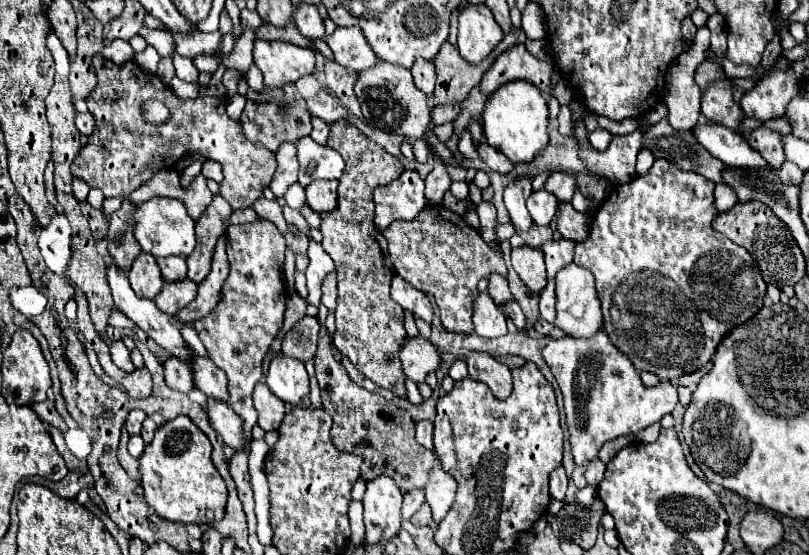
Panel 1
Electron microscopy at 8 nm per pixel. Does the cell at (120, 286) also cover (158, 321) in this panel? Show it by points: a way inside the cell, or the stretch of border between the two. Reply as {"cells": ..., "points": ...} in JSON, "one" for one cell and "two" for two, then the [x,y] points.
{"cells":"one","points":[[138,307]]}

